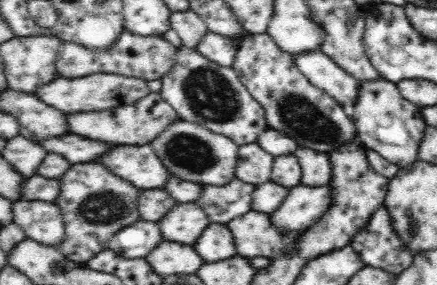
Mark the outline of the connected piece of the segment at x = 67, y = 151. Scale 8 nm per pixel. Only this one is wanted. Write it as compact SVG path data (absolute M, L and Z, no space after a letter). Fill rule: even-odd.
M61 135L61 137L49 137L45 141L39 143L43 149L47 149L47 153L59 153L63 155L67 161L71 163L87 163L87 161L95 161L97 157L103 155L105 149L109 149L111 145L107 143L97 143L97 141L89 141L77 135Z

